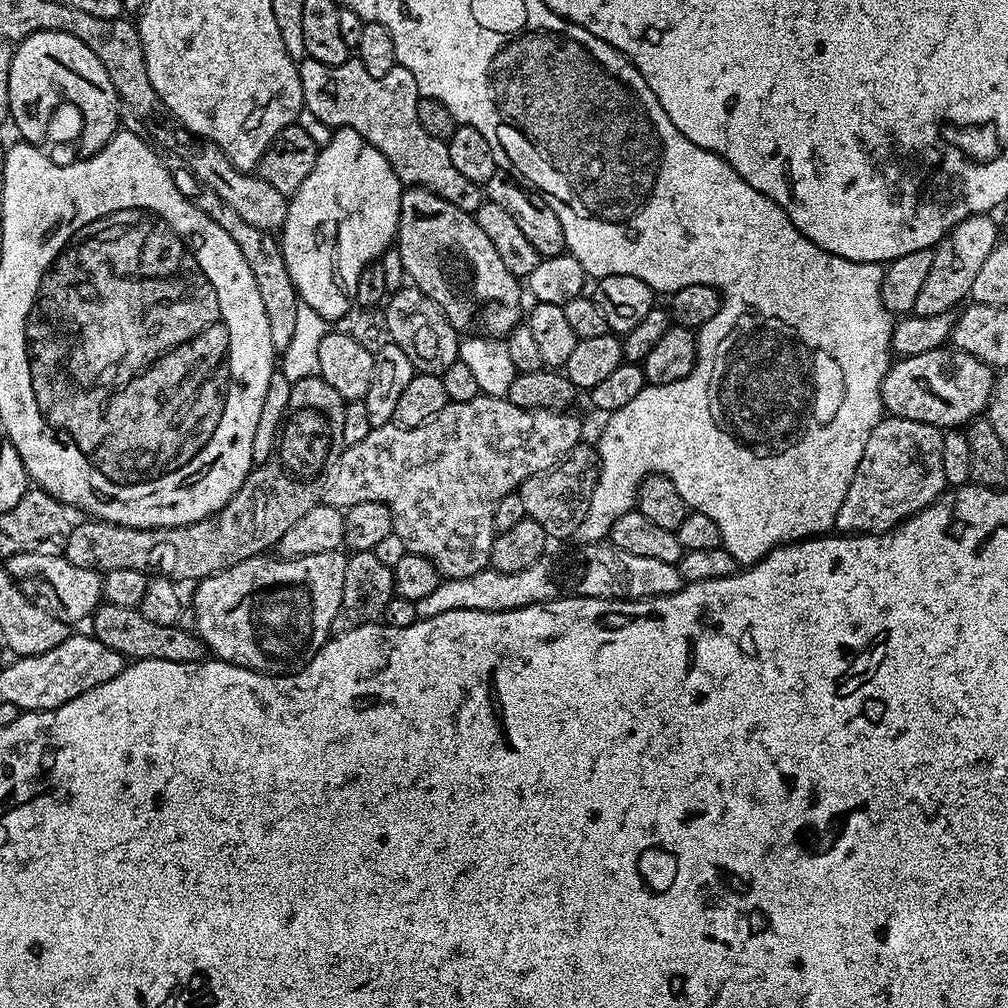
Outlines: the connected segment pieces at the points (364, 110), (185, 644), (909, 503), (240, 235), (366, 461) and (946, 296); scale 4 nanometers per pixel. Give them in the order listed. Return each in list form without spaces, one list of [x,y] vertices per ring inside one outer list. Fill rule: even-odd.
[[[307,58],[299,61],[300,81],[302,82],[302,94],[304,95],[304,108],[314,118],[326,122],[329,128],[353,128],[370,146],[374,146],[384,155],[386,162],[394,170],[394,174],[400,180],[401,185],[425,188],[438,198],[446,198],[458,210],[475,213],[480,209],[482,203],[481,185],[470,182],[458,171],[454,162],[450,162],[450,150],[447,143],[438,138],[430,138],[426,130],[422,130],[422,122],[418,122],[418,102],[422,99],[418,86],[414,82],[414,74],[410,70],[395,66],[383,75],[382,78],[372,78],[364,64],[356,58],[349,58],[344,64],[338,66],[326,66],[317,60]]]
[[[101,603],[93,612],[90,620],[91,633],[97,640],[111,649],[118,650],[130,660],[158,660],[178,662],[179,664],[196,664],[207,657],[205,644],[193,631],[180,628],[181,625],[161,626],[150,621],[139,609],[114,606]]]
[[[888,416],[866,438],[866,450],[842,510],[838,510],[835,531],[840,534],[889,532],[891,528],[936,503],[946,491],[942,470],[944,432],[926,422]]]
[[[201,187],[199,191],[200,193],[194,196],[194,203],[198,206],[198,210],[202,210],[211,220],[218,222],[218,226],[222,226],[226,236],[238,246],[240,259],[246,262],[246,266],[250,266],[250,274],[254,274],[258,294],[262,297],[262,306],[266,306],[266,322],[270,325],[273,353],[284,353],[286,346],[290,346],[290,341],[294,338],[298,306],[302,301],[296,295],[290,270],[286,270],[287,260],[280,249],[279,239],[271,232],[258,230],[258,226],[250,226],[250,222],[245,222],[223,198],[218,198],[218,194],[214,194],[214,190]]]
[[[483,394],[471,398],[468,402],[450,402],[430,422],[422,426],[413,428],[402,428],[395,422],[383,424],[380,428],[372,428],[362,442],[354,442],[354,446],[349,448],[341,447],[337,451],[334,459],[329,463],[322,479],[322,501],[326,504],[332,504],[341,510],[346,510],[352,504],[361,504],[362,502],[378,502],[384,504],[390,510],[392,515],[392,530],[405,544],[406,552],[413,552],[422,558],[430,558],[434,566],[440,572],[441,577],[449,580],[456,578],[470,578],[470,574],[478,574],[489,567],[492,558],[492,542],[496,539],[494,530],[494,506],[506,498],[506,494],[517,491],[526,478],[537,476],[540,472],[549,472],[551,468],[556,467],[561,460],[565,460],[574,450],[576,445],[581,443],[580,420],[576,416],[571,416],[571,411],[552,411],[546,408],[520,408],[514,402],[510,402],[503,396],[485,396]]]
[[[991,215],[971,216],[958,222],[948,235],[936,245],[932,253],[930,274],[926,274],[926,282],[922,282],[922,290],[918,290],[915,311],[922,316],[933,316],[939,312],[949,311],[959,300],[969,299],[974,277],[978,274],[982,262],[990,255],[998,243],[996,224]]]

